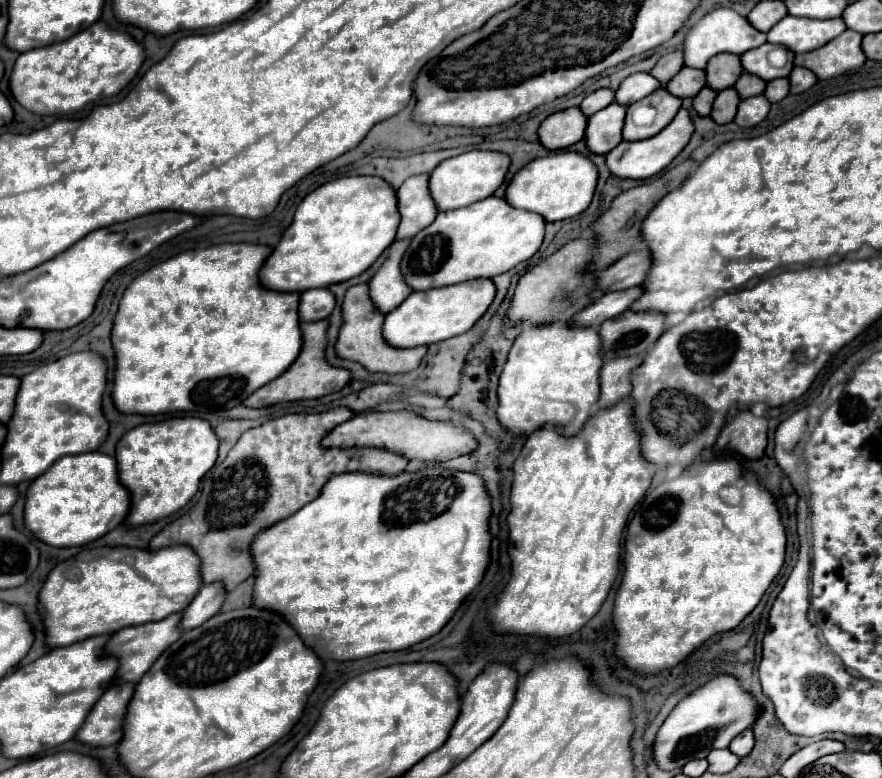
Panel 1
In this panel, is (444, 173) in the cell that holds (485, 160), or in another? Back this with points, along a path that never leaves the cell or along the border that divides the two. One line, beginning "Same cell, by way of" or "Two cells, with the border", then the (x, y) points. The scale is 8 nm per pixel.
Same cell, by way of (446, 168)

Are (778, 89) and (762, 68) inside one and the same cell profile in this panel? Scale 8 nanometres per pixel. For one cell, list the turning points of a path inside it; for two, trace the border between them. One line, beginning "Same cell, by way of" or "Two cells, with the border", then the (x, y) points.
Two cells, with the border (767, 82), (784, 77), (788, 78)

